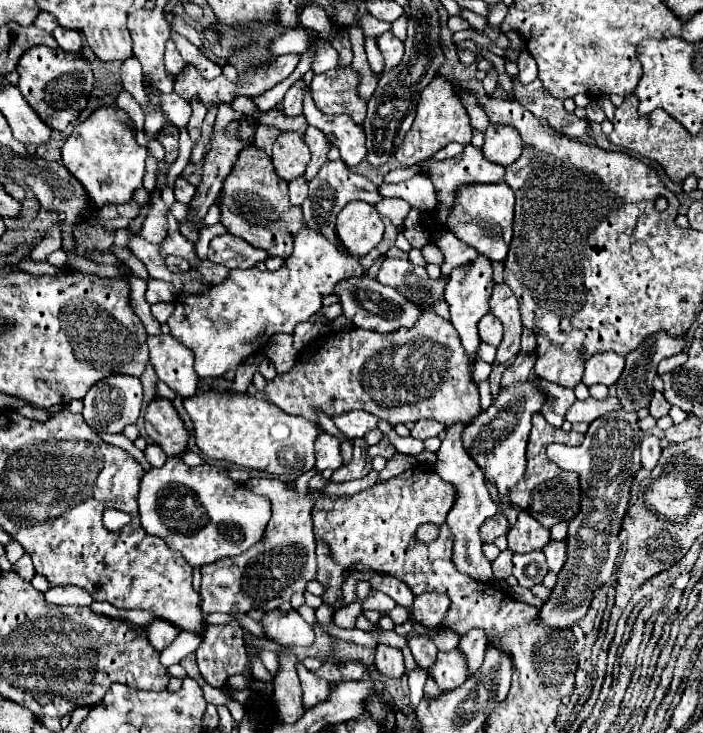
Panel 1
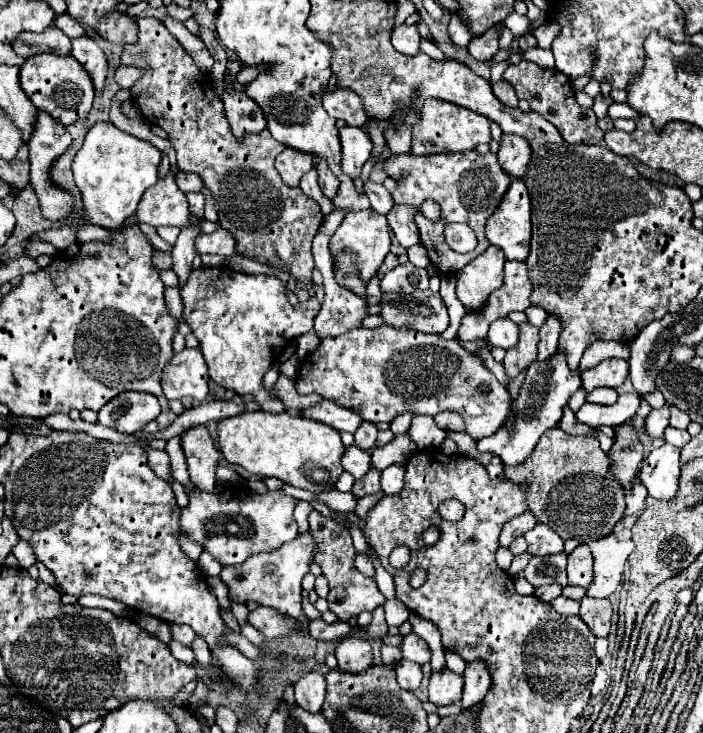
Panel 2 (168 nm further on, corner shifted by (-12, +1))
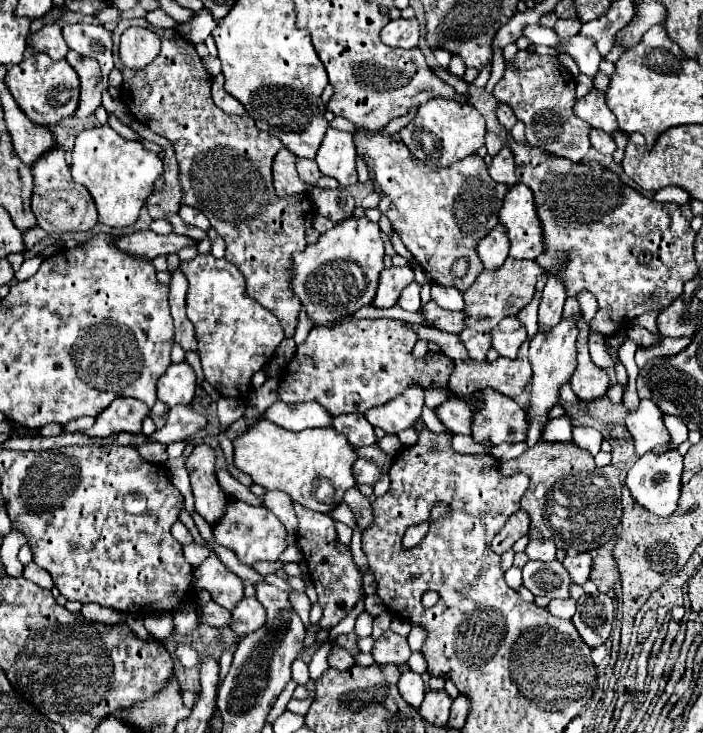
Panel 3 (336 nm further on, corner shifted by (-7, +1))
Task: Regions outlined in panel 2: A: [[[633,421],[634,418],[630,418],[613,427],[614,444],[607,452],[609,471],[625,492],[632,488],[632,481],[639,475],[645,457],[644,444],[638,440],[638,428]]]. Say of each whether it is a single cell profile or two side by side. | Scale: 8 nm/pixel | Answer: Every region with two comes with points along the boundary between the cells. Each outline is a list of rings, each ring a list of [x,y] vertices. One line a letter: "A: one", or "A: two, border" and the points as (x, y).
A: one

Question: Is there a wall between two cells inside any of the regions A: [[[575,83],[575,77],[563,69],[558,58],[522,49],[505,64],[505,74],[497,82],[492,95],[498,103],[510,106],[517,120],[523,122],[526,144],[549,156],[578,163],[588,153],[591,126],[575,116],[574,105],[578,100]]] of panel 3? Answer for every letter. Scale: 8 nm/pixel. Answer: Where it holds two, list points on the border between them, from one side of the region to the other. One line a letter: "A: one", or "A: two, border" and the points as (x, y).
A: one

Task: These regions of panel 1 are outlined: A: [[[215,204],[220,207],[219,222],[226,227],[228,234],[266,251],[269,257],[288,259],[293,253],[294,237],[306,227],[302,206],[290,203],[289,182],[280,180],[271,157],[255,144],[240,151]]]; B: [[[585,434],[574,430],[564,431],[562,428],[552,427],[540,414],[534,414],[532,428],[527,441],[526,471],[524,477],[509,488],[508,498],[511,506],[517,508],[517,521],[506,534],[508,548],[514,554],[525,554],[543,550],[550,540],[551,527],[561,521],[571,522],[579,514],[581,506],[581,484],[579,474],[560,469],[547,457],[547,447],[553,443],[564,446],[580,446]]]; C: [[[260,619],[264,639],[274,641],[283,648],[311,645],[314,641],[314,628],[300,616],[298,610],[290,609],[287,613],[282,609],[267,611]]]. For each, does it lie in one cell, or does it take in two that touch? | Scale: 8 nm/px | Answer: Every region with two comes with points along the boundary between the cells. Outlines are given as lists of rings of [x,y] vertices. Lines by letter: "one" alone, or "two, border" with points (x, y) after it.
A: one
B: two, border (518, 509), (525, 510), (548, 530)
C: one

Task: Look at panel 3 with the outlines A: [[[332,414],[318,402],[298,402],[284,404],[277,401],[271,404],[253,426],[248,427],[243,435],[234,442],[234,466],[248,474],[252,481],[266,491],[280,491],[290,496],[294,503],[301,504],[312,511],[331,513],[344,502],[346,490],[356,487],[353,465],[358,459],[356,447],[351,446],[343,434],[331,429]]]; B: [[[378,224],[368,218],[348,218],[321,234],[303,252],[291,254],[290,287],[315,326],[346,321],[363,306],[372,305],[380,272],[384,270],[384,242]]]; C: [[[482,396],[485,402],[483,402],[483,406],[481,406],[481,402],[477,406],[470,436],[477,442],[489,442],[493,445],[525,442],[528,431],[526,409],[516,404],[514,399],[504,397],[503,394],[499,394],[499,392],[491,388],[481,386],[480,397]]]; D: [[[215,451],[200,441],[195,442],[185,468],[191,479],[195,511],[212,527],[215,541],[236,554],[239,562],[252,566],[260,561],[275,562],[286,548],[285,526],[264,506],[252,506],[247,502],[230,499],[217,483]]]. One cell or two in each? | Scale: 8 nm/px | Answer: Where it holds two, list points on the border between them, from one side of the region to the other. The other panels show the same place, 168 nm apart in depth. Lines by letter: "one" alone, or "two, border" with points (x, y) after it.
A: two, border (260, 418), (290, 430), (321, 426), (330, 427)
B: one
C: one
D: two, border (229, 498), (222, 516), (212, 527)

